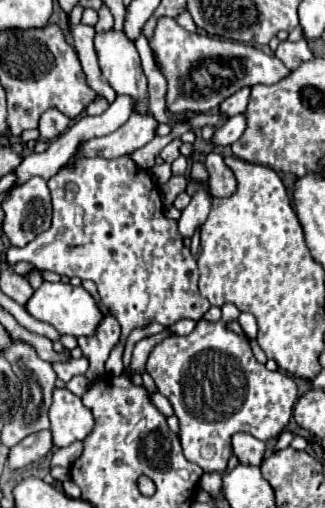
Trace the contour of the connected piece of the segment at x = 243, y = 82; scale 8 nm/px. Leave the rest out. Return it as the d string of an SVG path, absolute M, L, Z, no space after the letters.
M159 18L153 36L149 38L149 46L155 52L155 60L161 66L161 74L167 80L167 112L183 114L183 112L213 112L217 106L245 86L255 84L275 84L289 68L275 56L267 54L253 44L241 44L233 40L215 40L205 34L187 32L173 18Z

